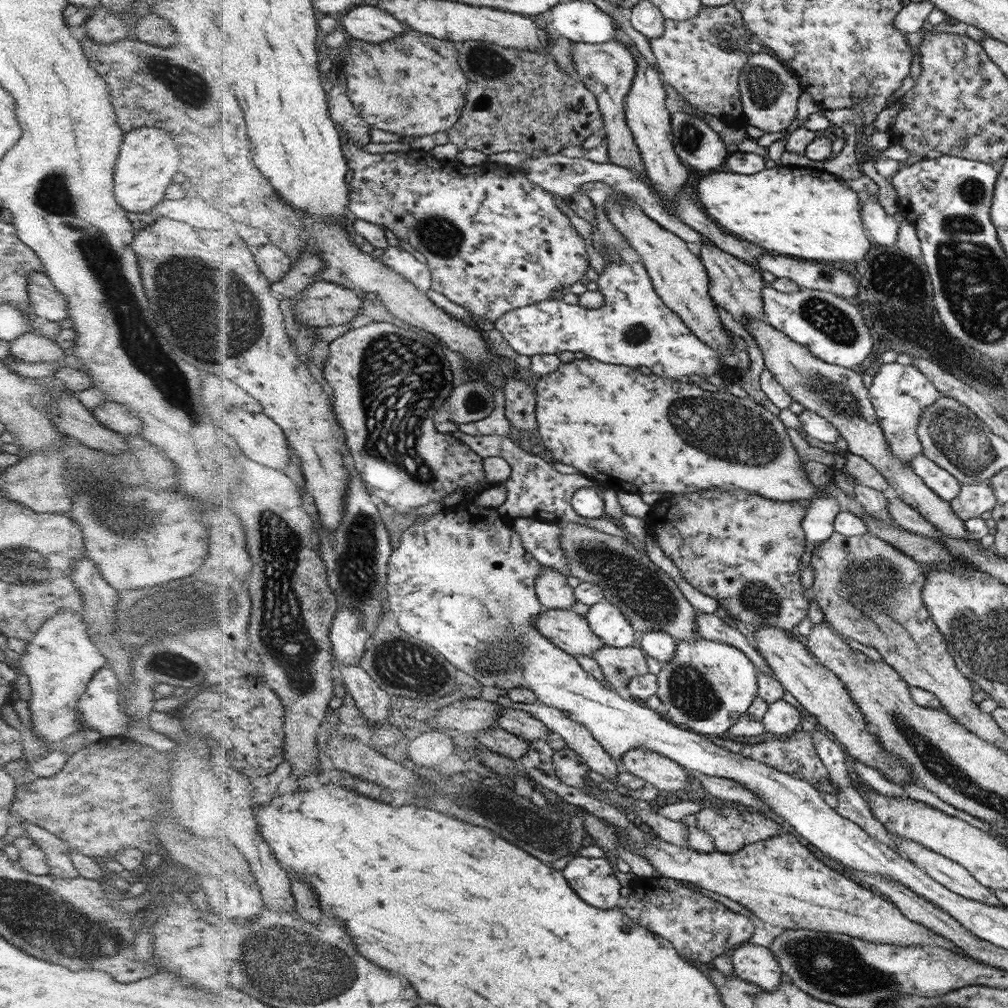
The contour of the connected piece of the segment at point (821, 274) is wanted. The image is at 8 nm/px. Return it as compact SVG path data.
M764 254L755 265L761 272L772 272L777 278L789 278L802 289L821 290L842 298L854 298L856 282L830 263L798 259L783 255Z

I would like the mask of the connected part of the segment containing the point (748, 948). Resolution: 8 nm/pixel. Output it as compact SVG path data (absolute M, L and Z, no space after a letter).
M746 942L730 954L734 974L742 980L761 986L763 991L772 992L782 984L783 973L777 958L768 947Z

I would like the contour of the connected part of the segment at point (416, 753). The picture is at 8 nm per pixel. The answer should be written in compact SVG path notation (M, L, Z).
M427 730L411 742L409 753L416 764L438 766L456 752L456 741L442 730Z

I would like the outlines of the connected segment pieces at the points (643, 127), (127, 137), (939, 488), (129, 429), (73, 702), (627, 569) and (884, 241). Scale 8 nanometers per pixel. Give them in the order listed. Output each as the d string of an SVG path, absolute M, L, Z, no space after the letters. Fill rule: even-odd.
M616 22L615 23L615 27L616 27L616 40L618 41L622 41L624 43L630 43L629 49L632 51L632 54L636 57L636 62L637 62L637 69L635 72L635 77L632 83L632 86L630 87L630 90L628 91L628 94L626 95L625 98L625 120L626 120L626 124L628 126L628 129L630 129L630 132L634 138L634 144L636 144L636 148L638 148L638 152L640 152L640 156L642 156L642 160L644 161L645 167L644 170L646 170L646 180L648 180L648 182L650 182L650 184L652 184L652 188L654 188L654 190L656 190L656 196L658 196L658 200L660 200L660 204L662 204L662 206L664 206L664 208L669 212L672 213L673 215L676 215L676 210L673 210L673 202L677 201L677 196L679 194L682 194L682 186L684 186L684 184L686 184L686 178L688 178L688 170L686 170L686 168L684 168L684 164L682 164L682 162L680 162L680 160L678 160L678 155L676 152L676 148L672 148L672 132L673 129L670 128L670 112L668 112L668 110L666 110L666 92L664 92L664 84L662 84L662 80L660 80L660 73L656 72L656 70L654 70L654 68L652 68L652 66L646 61L646 59L644 59L644 56L640 53L640 51L638 51L638 49L636 49L636 45L634 45L634 43L628 38L627 35L624 34L624 31L621 31L620 29L618 29Z
M143 127L124 134L114 170L114 194L120 206L130 212L152 212L164 200L168 186L179 172L180 152L174 138L157 127Z
M919 454L914 458L911 466L918 475L921 475L926 486L929 486L930 490L935 491L946 501L954 500L961 491L959 480L924 454Z
M107 401L104 404L91 408L91 413L106 428L126 437L128 435L141 435L141 422L134 416L129 408L121 403Z
M58 612L46 620L29 641L26 651L20 655L19 669L28 676L32 689L29 712L33 722L32 732L46 740L52 748L81 730L78 701L86 692L88 683L107 663L99 648L88 636L83 616L76 612Z
M558 519L556 524L558 524L558 526L563 530L563 534L561 534L561 547L565 552L565 560L568 560L569 562L570 574L568 574L568 576L575 576L576 578L579 578L582 583L593 582L600 584L600 586L602 586L602 590L604 590L603 601L612 602L616 608L620 609L620 614L624 614L626 620L630 622L630 626L632 626L637 635L654 632L654 630L660 630L660 632L670 636L675 641L696 641L697 638L701 637L698 635L698 624L696 624L696 614L694 614L694 608L690 606L688 602L686 602L686 598L682 596L682 592L676 588L676 584L672 582L673 578L670 578L670 574L662 570L661 567L656 566L645 551L636 549L634 545L628 543L628 541L624 538L620 538L619 536L614 536L612 534L606 534L605 532L596 530L595 528L586 526L585 524L578 522L568 522L567 520L563 519Z
M860 193L862 197L862 218L865 219L866 230L878 245L892 247L898 241L899 224L894 217L884 211L878 203L876 195Z

